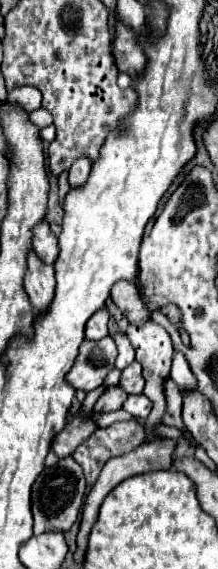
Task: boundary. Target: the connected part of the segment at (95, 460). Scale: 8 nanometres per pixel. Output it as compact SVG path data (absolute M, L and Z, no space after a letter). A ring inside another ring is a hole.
M114 422L108 428L96 428L94 434L76 448L72 458L84 468L86 482L92 486L110 458L132 452L144 440L144 428L138 422Z

